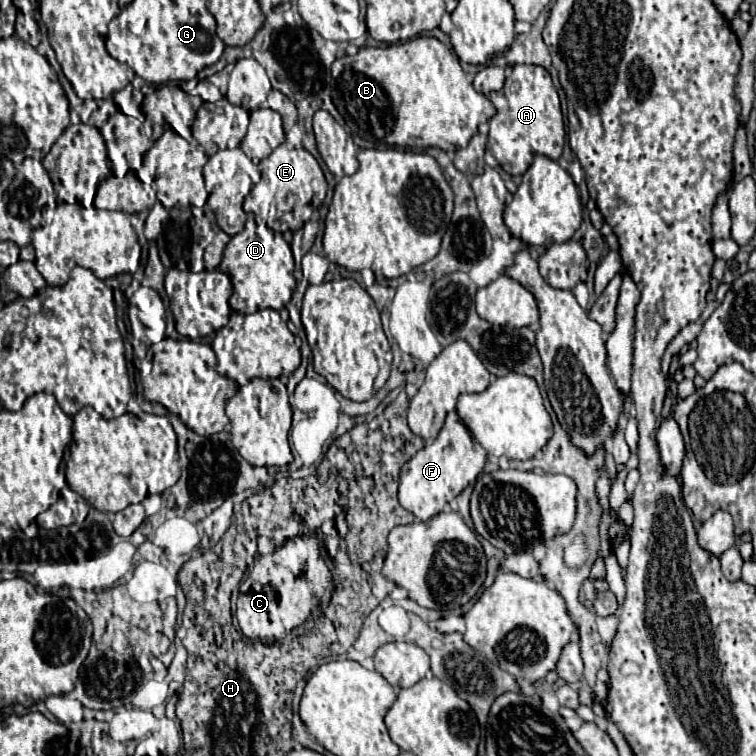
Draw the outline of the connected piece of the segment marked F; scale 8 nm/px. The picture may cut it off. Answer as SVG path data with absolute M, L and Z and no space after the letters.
M449 412L445 424L435 440L427 442L405 466L399 476L399 504L413 512L419 520L429 520L439 514L445 504L449 504L457 494L463 492L475 478L481 474L487 452L483 446L471 436L467 426L461 422L457 412Z

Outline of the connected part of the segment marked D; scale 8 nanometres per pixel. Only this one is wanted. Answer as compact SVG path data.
M249 214L245 228L231 238L219 264L219 270L231 278L233 294L229 304L232 311L239 314L252 314L264 309L279 310L281 306L285 306L295 290L294 269L291 246L279 232L269 230L265 222L261 222L259 226L253 214Z

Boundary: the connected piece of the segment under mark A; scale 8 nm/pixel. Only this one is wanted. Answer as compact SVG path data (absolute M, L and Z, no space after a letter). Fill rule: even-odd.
M513 66L511 74L505 80L505 86L499 92L489 94L489 100L495 106L495 116L489 120L489 142L495 160L499 166L511 174L521 176L533 160L533 152L559 160L565 144L565 126L563 112L557 90L551 82L551 76L541 66Z

